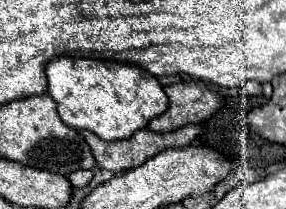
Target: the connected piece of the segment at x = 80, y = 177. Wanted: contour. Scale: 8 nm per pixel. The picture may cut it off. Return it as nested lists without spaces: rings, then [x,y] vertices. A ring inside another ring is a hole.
[[[75,171],[75,173],[71,173],[67,179],[69,179],[69,183],[71,183],[73,187],[85,187],[85,185],[91,181],[91,177],[93,177],[91,171]]]

